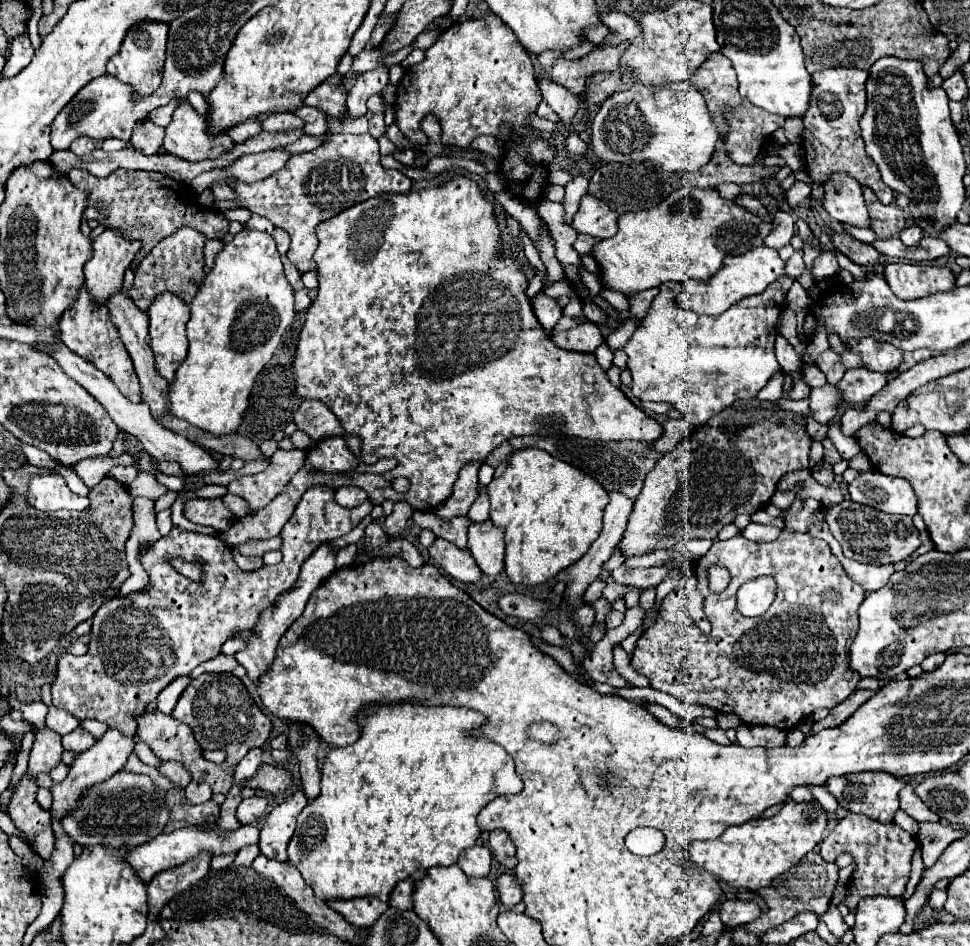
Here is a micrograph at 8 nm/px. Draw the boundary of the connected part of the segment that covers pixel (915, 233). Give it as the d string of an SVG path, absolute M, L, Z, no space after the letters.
M911 225L911 227L907 227L907 229L903 229L901 231L901 241L903 241L903 245L907 245L907 247L913 247L913 245L917 245L919 243L919 239L923 237L923 233L921 233L921 229L917 227L917 225Z

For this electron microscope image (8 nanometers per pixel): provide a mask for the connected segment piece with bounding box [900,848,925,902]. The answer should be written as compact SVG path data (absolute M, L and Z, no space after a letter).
M918 848L912 858L912 867L910 872L910 878L906 885L905 893L900 897L900 899L904 902L906 901L915 891L916 885L921 880L923 871L925 870L922 857L921 857L921 849Z

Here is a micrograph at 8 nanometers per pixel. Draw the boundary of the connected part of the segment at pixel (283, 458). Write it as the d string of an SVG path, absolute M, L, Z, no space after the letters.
M277 449L271 465L251 477L241 477L239 481L229 485L229 493L241 495L253 511L263 509L267 503L271 503L287 485L287 477L293 477L305 459L305 451L301 449L291 449L291 451L283 451Z

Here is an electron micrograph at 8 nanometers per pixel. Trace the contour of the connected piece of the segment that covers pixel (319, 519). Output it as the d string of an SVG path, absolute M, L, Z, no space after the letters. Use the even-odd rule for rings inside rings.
M327 487L309 489L299 501L293 517L281 529L283 561L273 567L263 565L257 571L241 571L233 561L231 549L227 549L227 545L221 539L173 527L169 535L155 541L147 553L141 553L141 563L145 571L149 573L151 591L139 591L125 599L111 599L105 605L101 605L101 609L93 617L89 651L83 657L69 655L69 657L59 659L57 677L51 683L53 705L69 711L79 721L95 719L95 721L107 723L109 727L117 727L125 735L135 735L135 729L137 729L137 723L133 719L135 713L143 713L151 703L155 703L161 689L165 689L173 679L181 675L189 675L199 663L217 657L221 651L221 645L229 637L235 637L235 633L237 637L247 635L257 623L261 611L273 605L277 595L281 595L283 591L289 591L295 585L301 565L311 557L311 553L319 545L329 543L341 535L347 535L373 509L371 501L365 501L353 509L343 509L335 503L333 495L335 491ZM171 557L181 557L185 561L195 561L197 557L201 557L205 561L205 565L201 565L205 571L205 581L195 583L175 573L175 569L167 563L167 559Z

